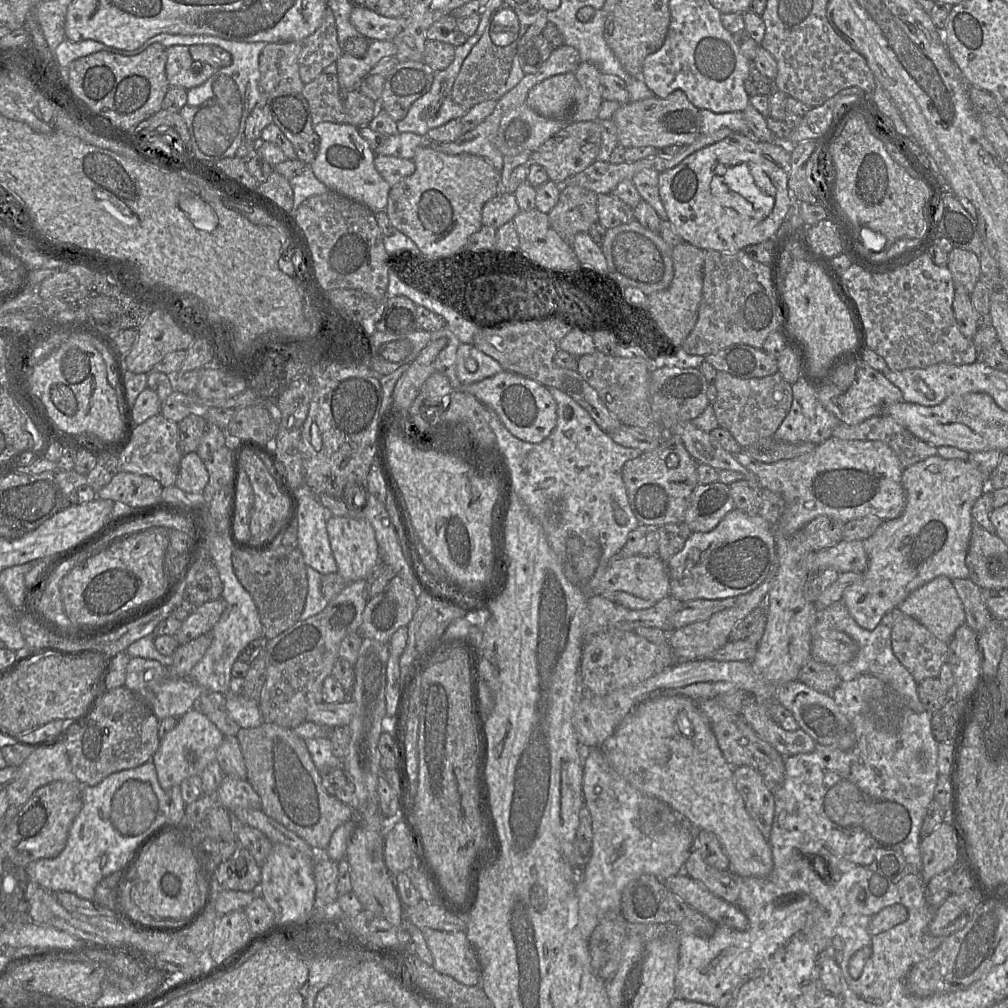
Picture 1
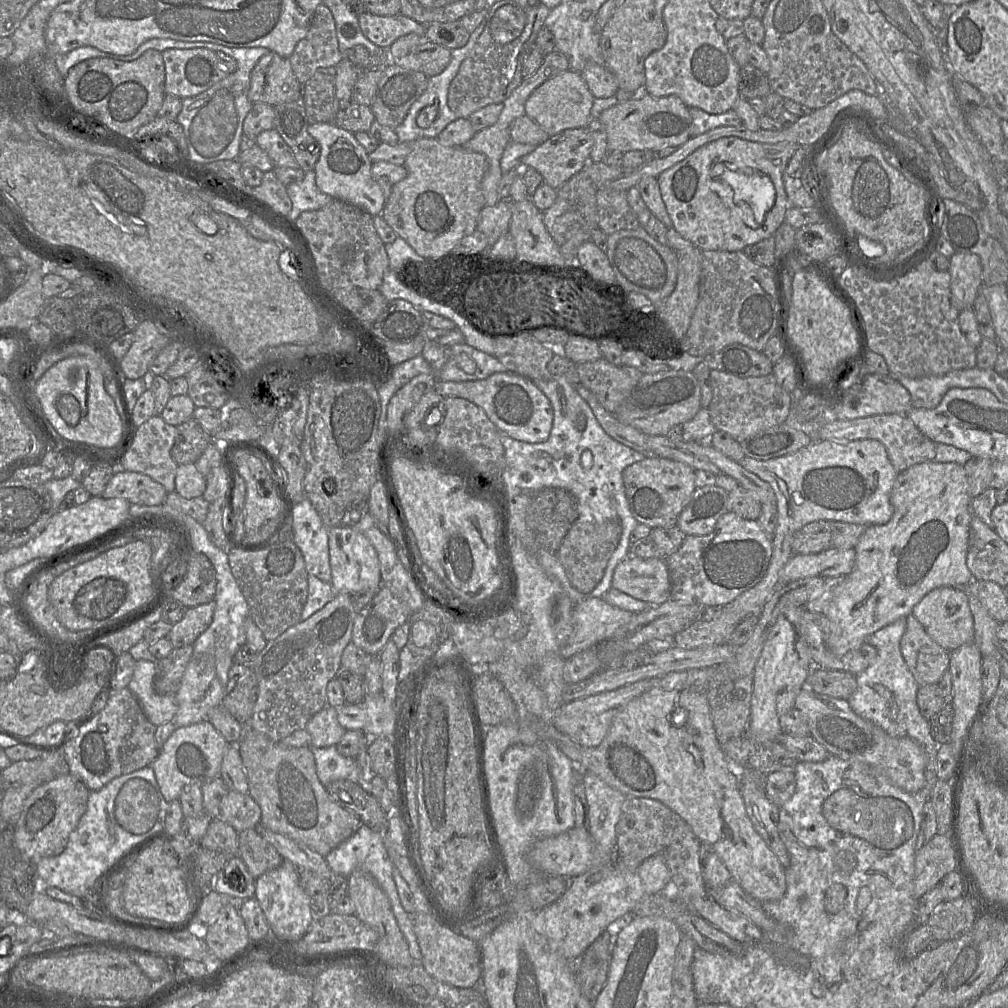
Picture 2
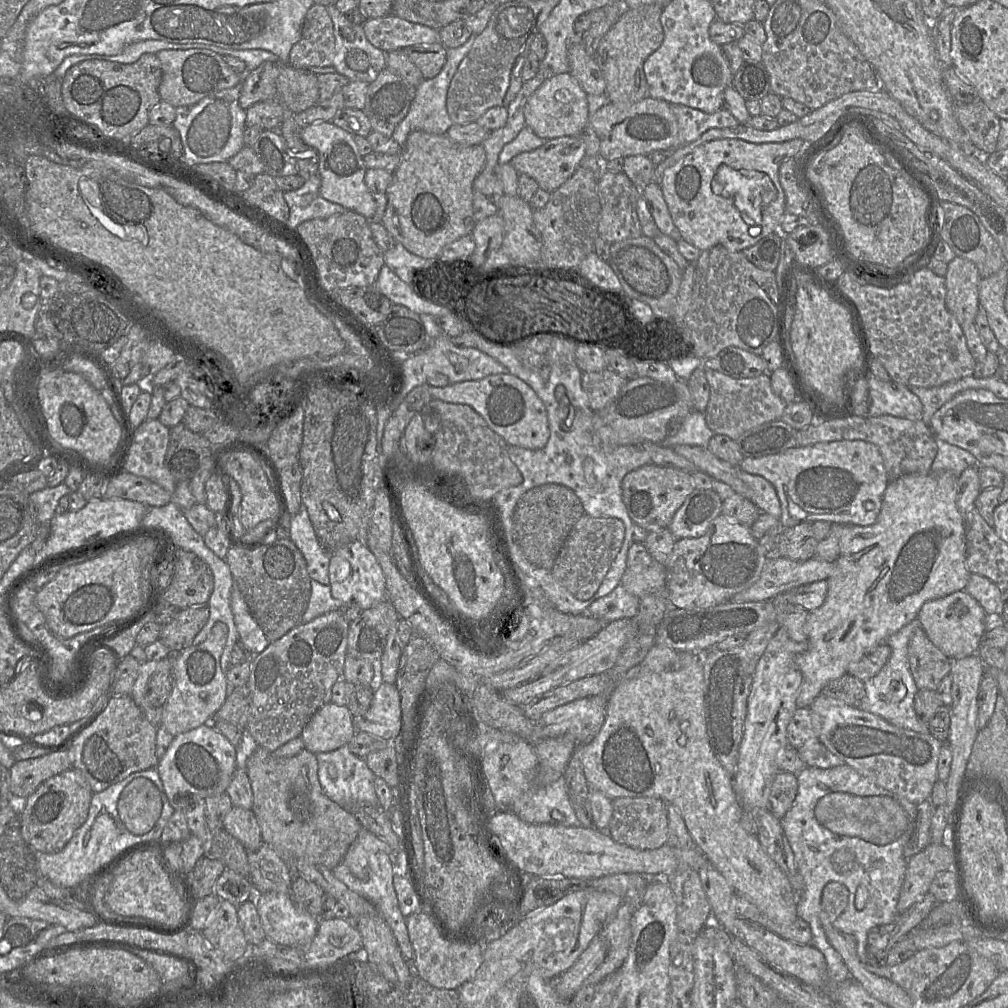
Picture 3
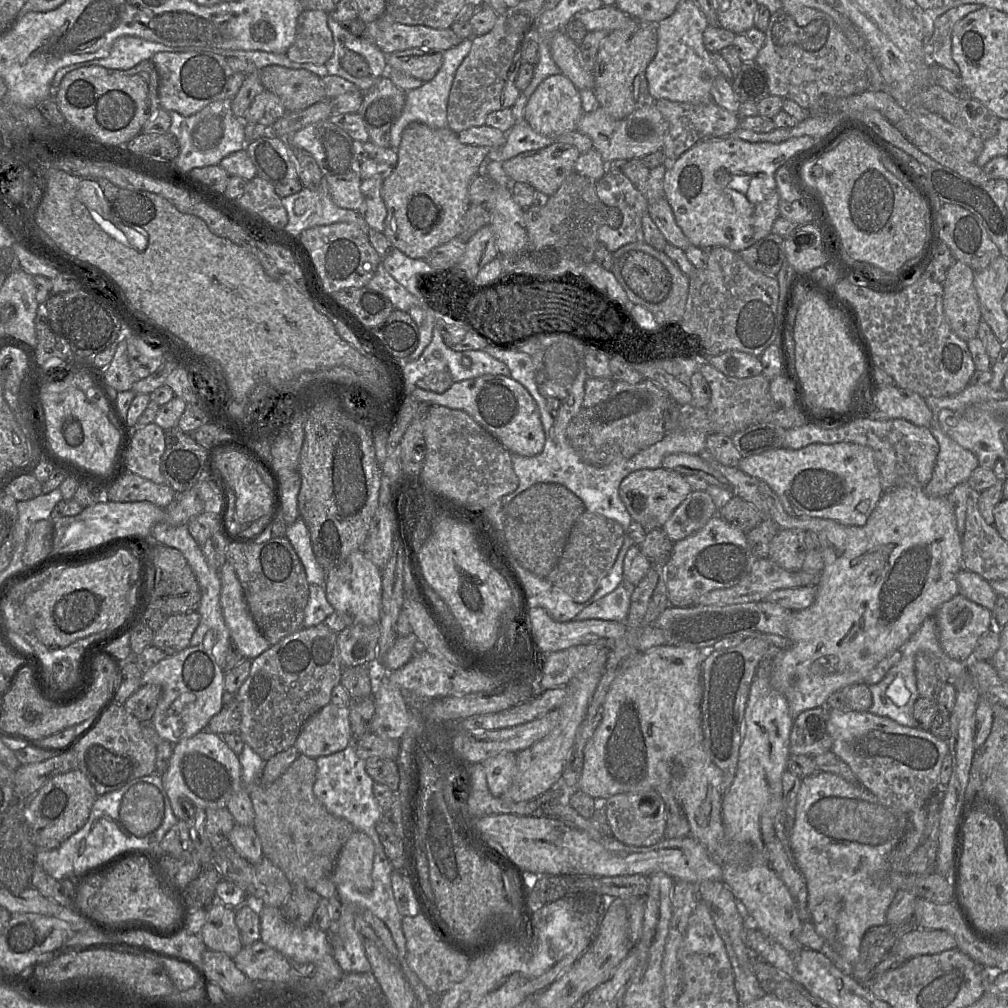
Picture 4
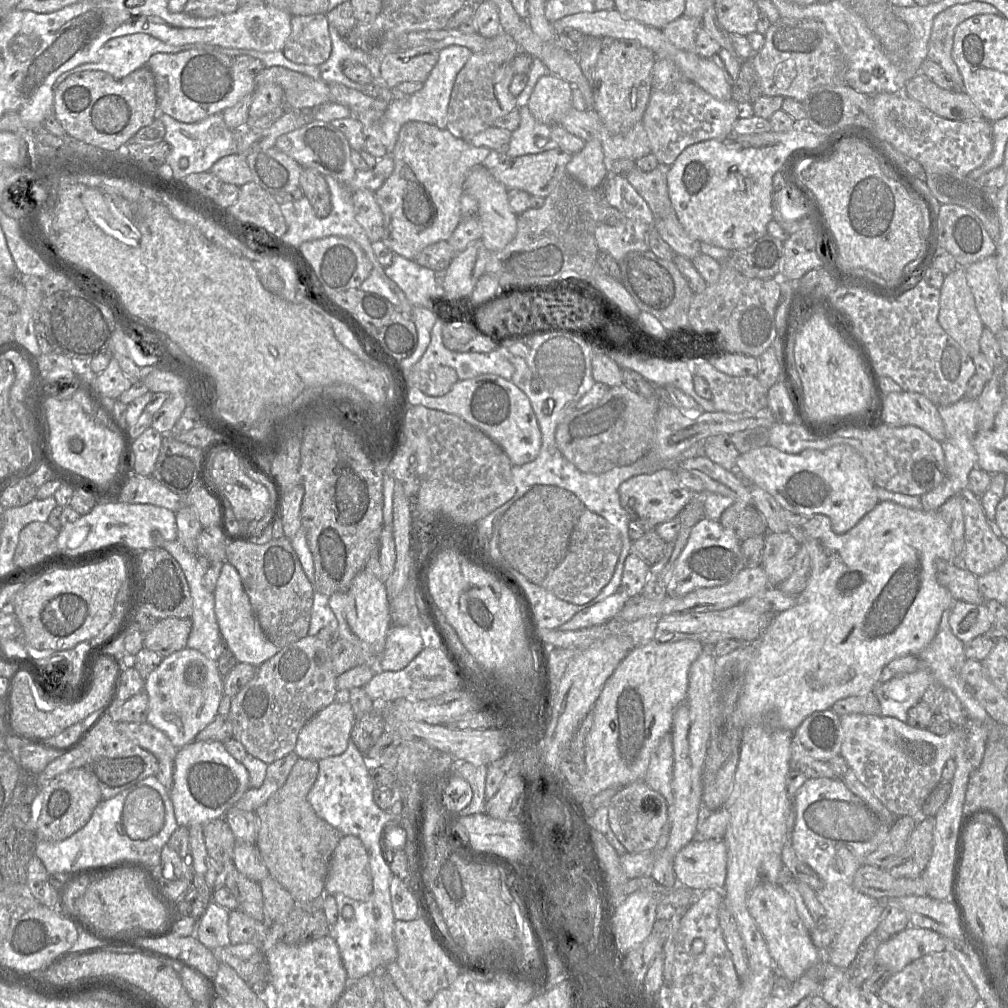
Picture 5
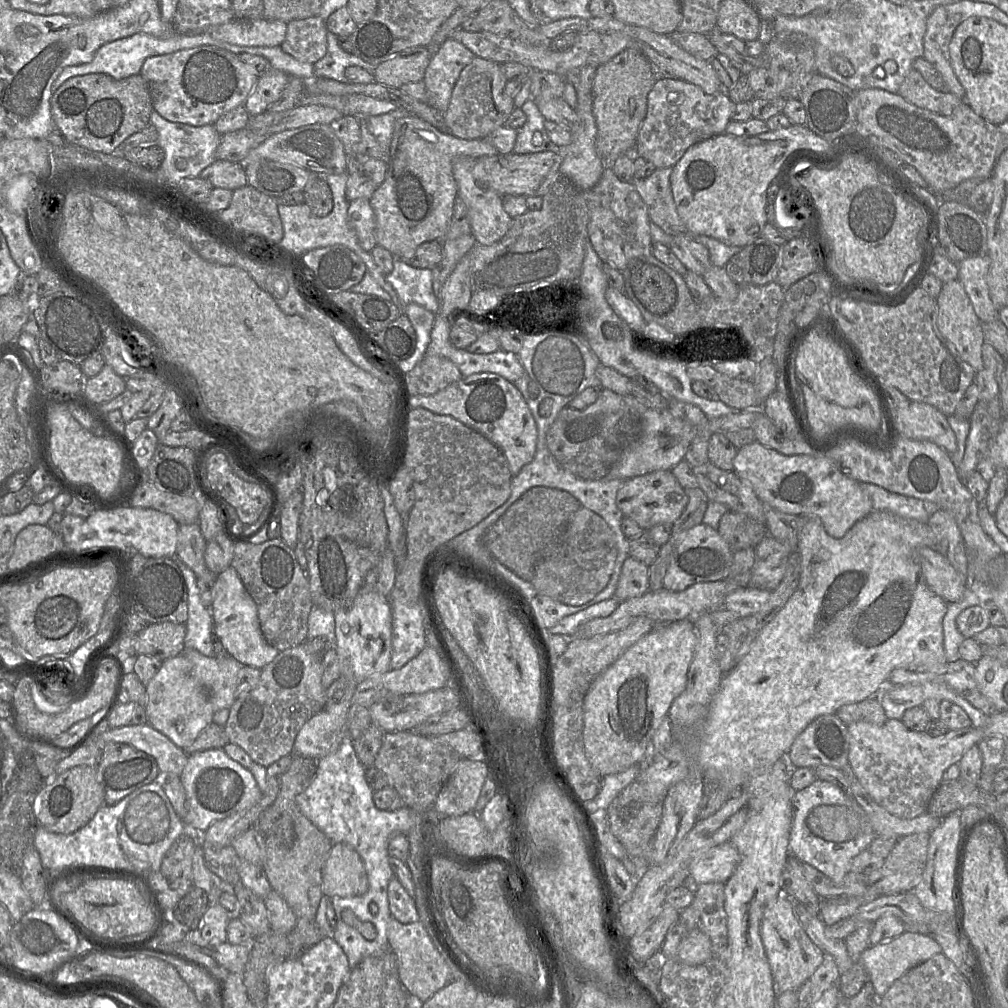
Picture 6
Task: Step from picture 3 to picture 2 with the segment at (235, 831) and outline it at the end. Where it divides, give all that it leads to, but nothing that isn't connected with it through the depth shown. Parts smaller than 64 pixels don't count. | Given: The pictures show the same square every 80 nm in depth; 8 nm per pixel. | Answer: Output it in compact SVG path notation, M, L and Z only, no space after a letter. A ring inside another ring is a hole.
M229 791L220 805L218 818L241 833L257 828L261 820L261 809L249 793Z

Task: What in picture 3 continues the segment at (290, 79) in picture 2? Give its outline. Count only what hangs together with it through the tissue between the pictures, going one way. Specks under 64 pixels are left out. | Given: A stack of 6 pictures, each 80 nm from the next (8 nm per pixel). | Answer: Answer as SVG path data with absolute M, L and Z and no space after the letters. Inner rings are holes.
M264 62L251 71L242 83L239 105L246 110L253 104L276 99L278 63Z

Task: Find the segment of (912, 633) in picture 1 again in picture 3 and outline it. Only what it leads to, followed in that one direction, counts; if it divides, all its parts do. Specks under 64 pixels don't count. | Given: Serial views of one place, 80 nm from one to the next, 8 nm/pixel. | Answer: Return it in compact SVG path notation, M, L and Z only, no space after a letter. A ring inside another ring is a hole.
M922 627L916 628L909 640L908 660L918 690L936 691L942 679L950 674L952 660L931 642Z

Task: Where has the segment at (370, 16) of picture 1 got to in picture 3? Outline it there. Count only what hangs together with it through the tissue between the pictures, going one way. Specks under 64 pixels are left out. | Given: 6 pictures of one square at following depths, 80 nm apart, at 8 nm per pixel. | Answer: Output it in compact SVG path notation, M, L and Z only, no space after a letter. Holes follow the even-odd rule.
M393 14L366 19L362 27L368 41L386 53L413 45L440 43L438 30Z

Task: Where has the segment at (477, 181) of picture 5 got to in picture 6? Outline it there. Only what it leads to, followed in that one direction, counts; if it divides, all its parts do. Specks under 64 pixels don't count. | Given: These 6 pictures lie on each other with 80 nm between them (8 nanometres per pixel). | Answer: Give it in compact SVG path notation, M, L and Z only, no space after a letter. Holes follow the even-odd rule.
M458 157L453 161L452 172L457 184L458 197L467 207L471 234L477 244L489 246L503 238L513 219L503 208L503 197L489 187L479 185L475 180L473 176L475 161L470 157Z

